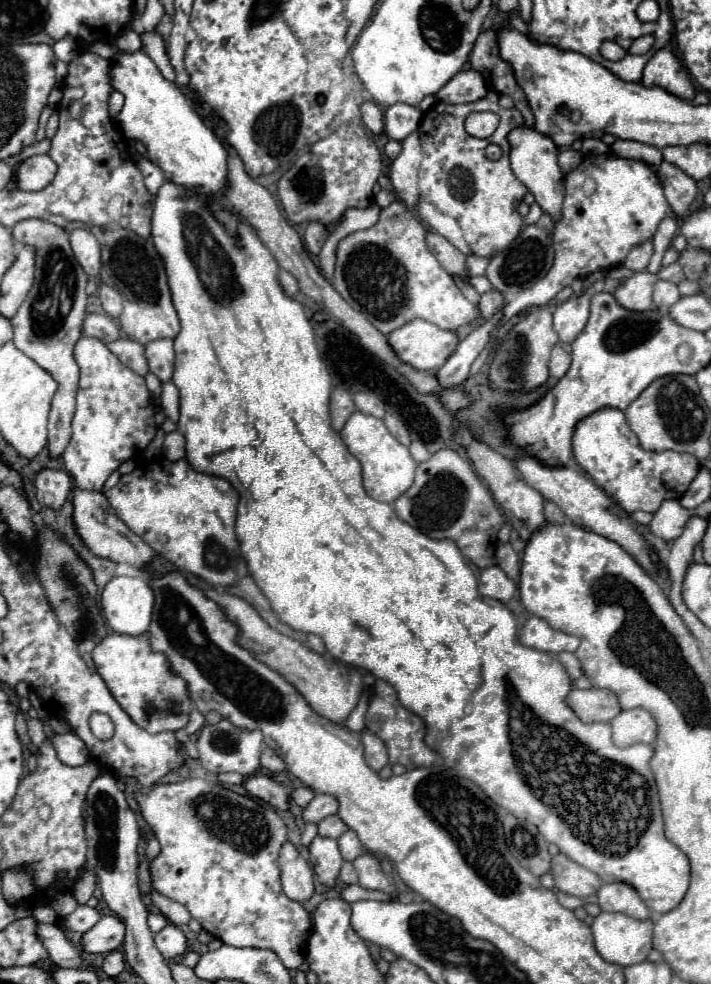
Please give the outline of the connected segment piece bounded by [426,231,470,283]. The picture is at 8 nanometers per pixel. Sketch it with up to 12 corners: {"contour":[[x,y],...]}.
{"contour":[[428,231],[428,247],[440,265],[464,283],[470,281],[466,255],[442,235]]}

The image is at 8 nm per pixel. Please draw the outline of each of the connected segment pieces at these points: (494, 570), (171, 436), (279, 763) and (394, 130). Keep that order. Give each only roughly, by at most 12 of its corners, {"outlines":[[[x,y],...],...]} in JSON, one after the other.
{"outlines":[[[500,567],[480,573],[478,589],[486,597],[506,603],[516,591]],[[168,433],[162,455],[168,461],[180,461],[186,455],[184,435]],[[270,749],[262,751],[260,765],[284,771],[284,761]],[[406,103],[386,109],[384,131],[402,141],[418,129],[422,111]]]}

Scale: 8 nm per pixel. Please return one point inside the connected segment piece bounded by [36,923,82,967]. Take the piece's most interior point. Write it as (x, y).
(61, 952)

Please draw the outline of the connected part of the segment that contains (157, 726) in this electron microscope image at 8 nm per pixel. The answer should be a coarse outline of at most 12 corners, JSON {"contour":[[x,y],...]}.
{"contour":[[110,633],[92,659],[148,733],[186,727],[188,685],[148,633]]}

